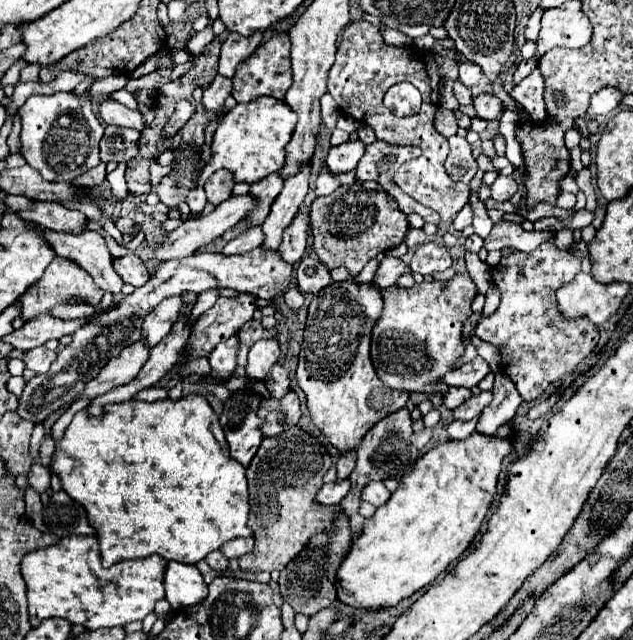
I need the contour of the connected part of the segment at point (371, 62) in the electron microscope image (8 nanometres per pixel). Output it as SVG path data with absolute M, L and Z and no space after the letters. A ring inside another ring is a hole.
M360 20L348 24L342 32L342 42L336 52L336 62L328 74L328 92L340 106L342 114L372 126L378 140L398 146L422 148L420 158L400 166L400 172L394 176L394 182L416 202L438 212L440 222L446 222L452 216L456 216L460 208L468 204L470 188L462 182L454 182L444 170L444 160L449 154L448 140L442 134L438 134L434 128L434 114L438 110L438 82L440 82L440 72L434 62L432 50L420 50L416 46L412 48L390 46L382 40L380 30L376 26ZM398 82L410 82L420 90L422 94L420 114L398 118L390 114L390 110L384 106L382 98L386 90Z

